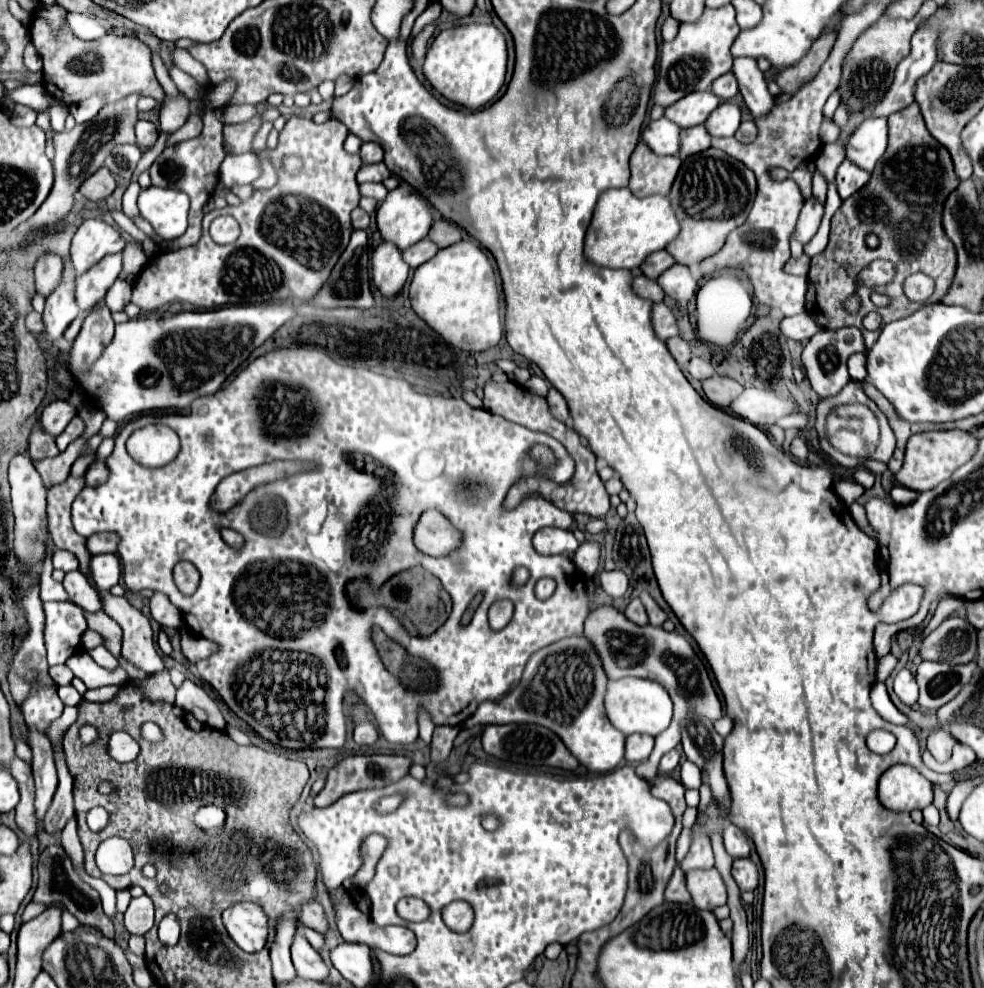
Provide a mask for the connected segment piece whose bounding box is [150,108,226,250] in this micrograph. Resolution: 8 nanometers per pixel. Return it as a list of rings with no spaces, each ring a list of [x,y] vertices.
[[[206,110],[204,112],[204,130],[198,138],[180,142],[172,148],[166,148],[156,162],[150,166],[150,178],[154,186],[162,186],[162,188],[176,188],[182,190],[190,196],[190,222],[188,222],[188,230],[172,242],[162,242],[160,246],[164,250],[174,250],[184,248],[184,246],[192,246],[198,242],[200,234],[202,234],[202,206],[208,202],[208,198],[212,196],[216,184],[218,184],[218,166],[224,160],[224,148],[222,148],[222,124],[218,122],[218,118],[214,116],[214,110]]]

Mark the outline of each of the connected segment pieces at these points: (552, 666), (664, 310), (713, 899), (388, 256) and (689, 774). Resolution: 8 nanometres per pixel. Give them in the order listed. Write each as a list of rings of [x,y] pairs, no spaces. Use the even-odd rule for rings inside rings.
[[[586,636],[558,640],[544,650],[538,650],[526,664],[520,684],[498,702],[484,702],[464,722],[466,728],[478,724],[510,724],[528,722],[542,724],[556,732],[568,750],[592,772],[610,772],[624,760],[626,736],[612,726],[604,712],[604,694],[608,676],[602,660]]]
[[[654,304],[652,308],[652,324],[654,324],[654,332],[660,340],[668,340],[672,336],[678,336],[678,322],[672,314],[672,310],[666,304]]]
[[[716,868],[686,872],[686,886],[696,908],[714,910],[716,906],[726,904],[726,884]]]
[[[382,242],[372,254],[372,280],[382,296],[396,296],[406,278],[408,264],[402,260],[402,252],[392,242]]]
[[[686,760],[686,762],[682,762],[682,766],[680,766],[680,776],[682,776],[682,784],[686,786],[686,788],[700,788],[700,770],[698,770],[698,766],[696,764],[692,764],[690,760]]]

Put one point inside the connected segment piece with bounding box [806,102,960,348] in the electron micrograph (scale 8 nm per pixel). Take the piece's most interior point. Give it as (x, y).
(902, 204)

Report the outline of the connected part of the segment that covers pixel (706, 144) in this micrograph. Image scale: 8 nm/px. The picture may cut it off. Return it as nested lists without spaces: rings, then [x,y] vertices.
[[[704,124],[688,128],[688,130],[682,130],[680,156],[686,158],[686,156],[692,156],[696,152],[702,152],[704,148],[710,148],[710,142],[712,142],[712,136],[708,134],[708,130],[706,130]]]

